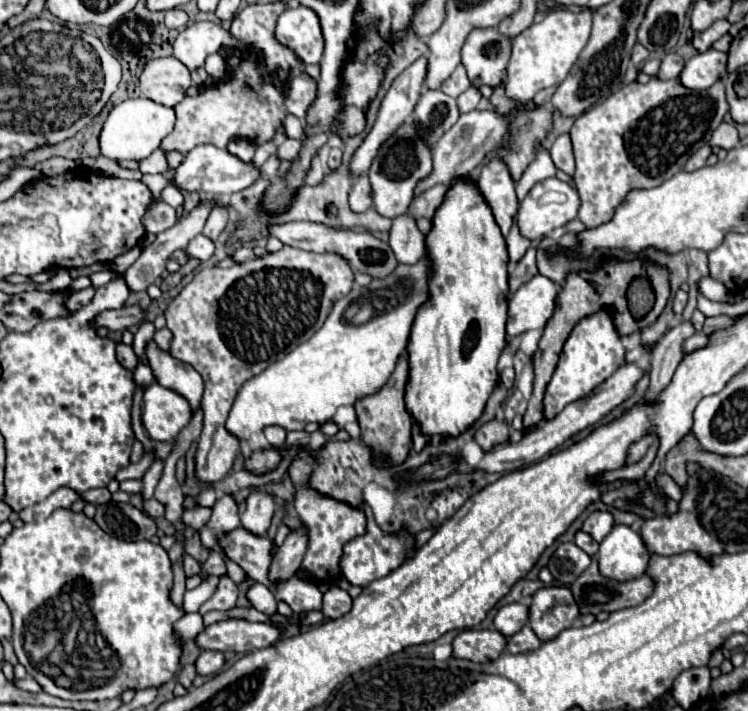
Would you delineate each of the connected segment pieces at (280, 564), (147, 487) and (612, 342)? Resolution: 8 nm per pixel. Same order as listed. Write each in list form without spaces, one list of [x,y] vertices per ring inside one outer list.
[[[302,525],[294,529],[286,537],[286,541],[278,547],[270,567],[270,579],[290,579],[294,573],[298,573],[306,547],[308,547],[308,535],[306,525]]]
[[[154,461],[152,467],[144,473],[144,477],[142,477],[142,491],[140,491],[144,501],[154,495],[154,487],[158,485],[158,479],[162,475],[162,467],[164,467],[164,461]]]
[[[598,311],[596,315],[582,319],[572,329],[568,341],[564,343],[558,367],[546,387],[544,417],[552,419],[566,407],[566,403],[572,403],[588,395],[596,385],[600,385],[606,377],[610,377],[624,363],[624,353],[626,349],[612,325],[612,317],[608,311]]]

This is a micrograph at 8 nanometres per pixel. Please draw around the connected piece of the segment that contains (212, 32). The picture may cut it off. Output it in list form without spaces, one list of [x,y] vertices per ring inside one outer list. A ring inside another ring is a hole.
[[[194,21],[174,41],[174,57],[180,59],[190,71],[204,65],[206,55],[216,53],[220,45],[236,45],[238,41],[230,33],[212,21]]]

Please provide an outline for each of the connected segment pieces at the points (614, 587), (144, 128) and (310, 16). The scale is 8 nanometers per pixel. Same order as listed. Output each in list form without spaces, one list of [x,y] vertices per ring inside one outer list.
[[[592,559],[590,567],[570,585],[570,591],[574,593],[582,615],[596,615],[600,611],[612,613],[626,607],[636,607],[648,599],[650,591],[654,591],[654,579],[644,573],[638,579],[618,583],[616,579],[606,579],[598,571],[596,559]]]
[[[138,97],[138,99],[128,99],[110,111],[98,141],[100,141],[100,149],[104,157],[116,159],[116,161],[144,159],[162,143],[162,139],[172,129],[174,129],[174,109],[172,107],[164,107],[146,97]]]
[[[310,7],[286,9],[278,19],[276,39],[288,45],[306,65],[322,59],[322,27]]]

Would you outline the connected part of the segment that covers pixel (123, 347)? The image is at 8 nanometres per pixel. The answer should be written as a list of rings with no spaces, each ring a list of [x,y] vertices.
[[[118,343],[116,345],[116,357],[118,357],[118,361],[120,361],[120,365],[124,365],[126,369],[134,369],[136,367],[136,363],[138,363],[138,357],[134,355],[134,349],[130,347],[130,345],[126,345],[126,343]]]

